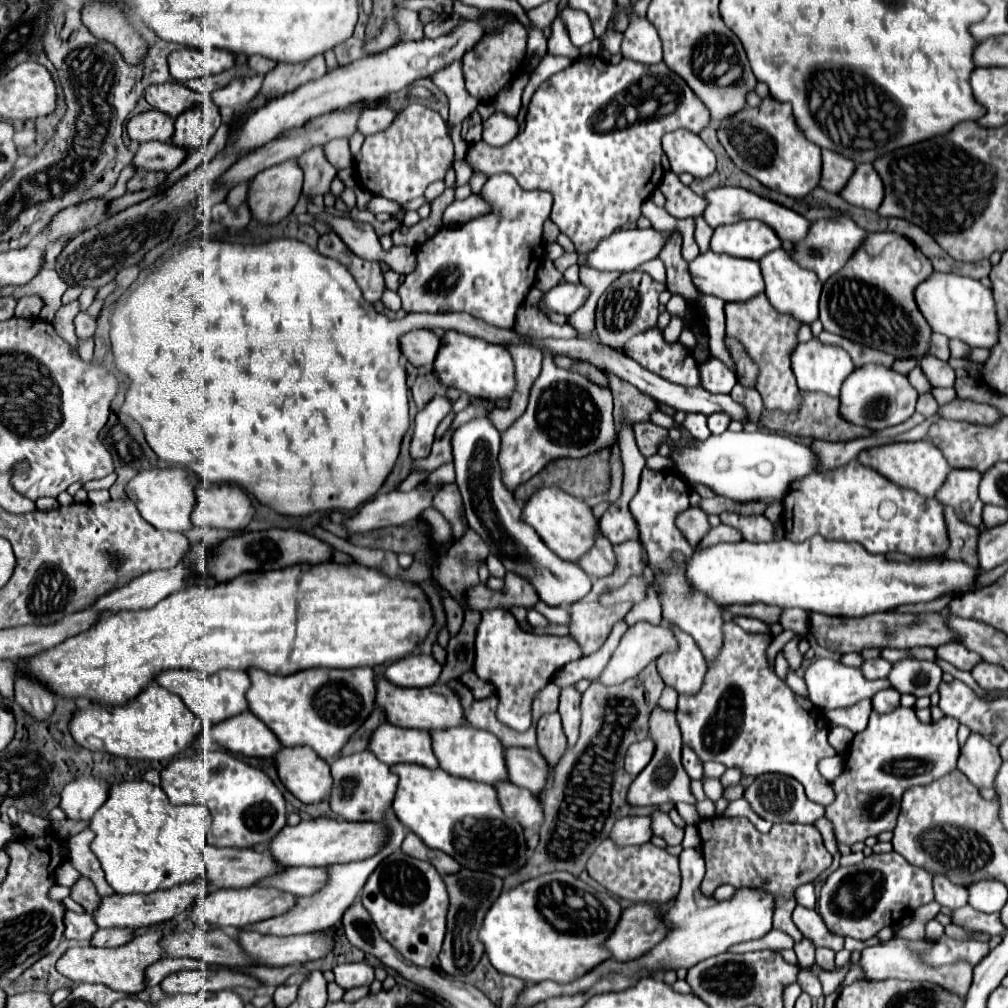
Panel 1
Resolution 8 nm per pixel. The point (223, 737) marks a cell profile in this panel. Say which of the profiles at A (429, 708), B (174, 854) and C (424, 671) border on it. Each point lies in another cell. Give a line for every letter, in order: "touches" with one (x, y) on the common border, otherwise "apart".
A: apart
B: apart
C: apart

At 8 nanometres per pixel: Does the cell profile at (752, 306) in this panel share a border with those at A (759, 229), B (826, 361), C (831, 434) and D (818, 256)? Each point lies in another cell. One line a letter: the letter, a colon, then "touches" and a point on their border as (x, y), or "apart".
A: apart
B: touches (791, 368)
C: touches (788, 411)
D: apart

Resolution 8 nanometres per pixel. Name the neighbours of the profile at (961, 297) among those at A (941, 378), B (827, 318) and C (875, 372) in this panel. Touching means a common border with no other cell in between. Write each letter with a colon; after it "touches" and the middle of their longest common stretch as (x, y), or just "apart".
A: apart
B: touches (918, 306)
C: apart

